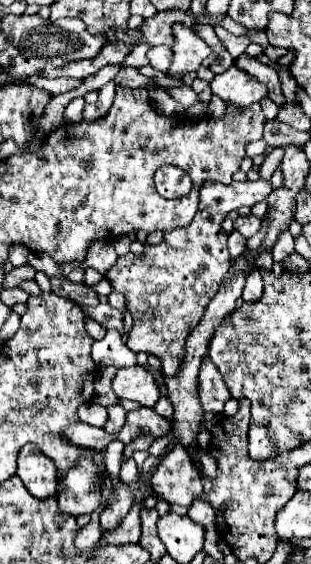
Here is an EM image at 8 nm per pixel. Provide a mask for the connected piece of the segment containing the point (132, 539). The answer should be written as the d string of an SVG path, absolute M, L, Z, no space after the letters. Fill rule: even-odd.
M135 501L131 511L127 513L127 517L123 519L123 523L115 531L103 535L103 539L101 539L103 547L105 545L139 543L139 511L141 511L141 501Z

